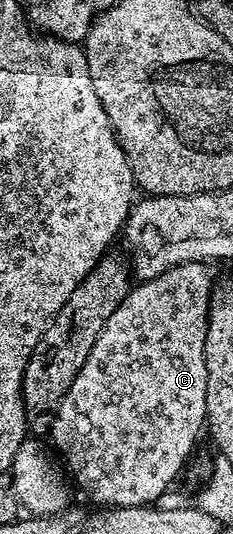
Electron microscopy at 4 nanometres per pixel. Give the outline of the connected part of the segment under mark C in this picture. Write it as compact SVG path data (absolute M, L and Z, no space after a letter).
M184 263L160 273L155 279L148 279L131 286L124 301L108 317L100 337L96 337L96 345L92 345L92 353L88 353L88 361L84 361L84 369L76 373L76 381L64 393L58 410L54 412L48 428L49 438L54 438L53 446L57 454L64 460L64 467L72 476L73 482L78 483L96 499L100 505L111 508L154 505L170 487L170 482L177 477L186 461L198 434L203 434L206 427L206 398L208 397L208 365L206 364L206 330L210 320L210 300L216 284L210 276L209 266L200 263Z

